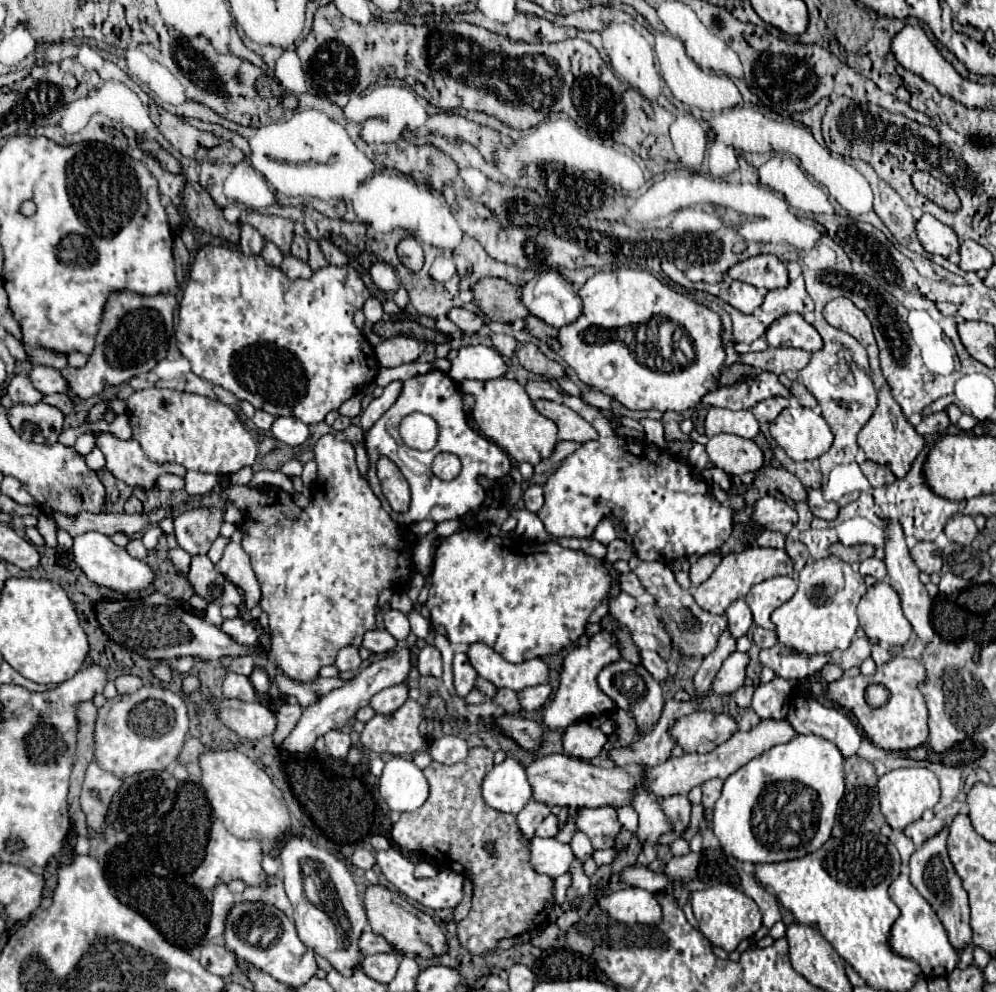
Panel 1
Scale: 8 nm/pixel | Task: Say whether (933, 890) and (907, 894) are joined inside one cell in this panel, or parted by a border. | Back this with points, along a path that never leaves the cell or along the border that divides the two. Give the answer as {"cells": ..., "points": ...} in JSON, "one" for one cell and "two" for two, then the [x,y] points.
{"cells":"two","points":[[908,873],[914,888],[924,896],[938,913],[938,918],[940,918],[948,933],[950,944],[959,951],[962,951],[967,945],[973,945]]}

